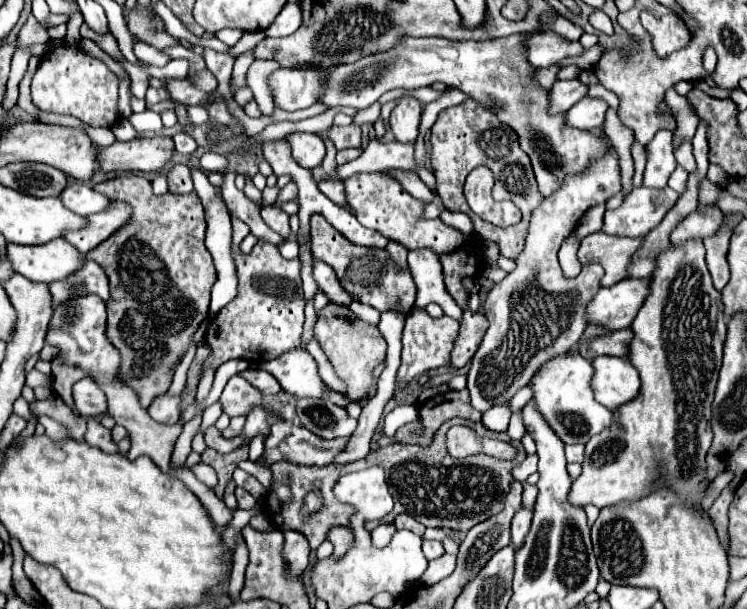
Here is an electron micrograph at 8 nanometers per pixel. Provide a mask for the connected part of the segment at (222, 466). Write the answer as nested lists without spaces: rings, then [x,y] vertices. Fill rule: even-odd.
[[[248,442],[242,444],[240,448],[236,448],[230,454],[218,454],[218,452],[210,450],[210,448],[206,448],[202,452],[202,462],[210,464],[216,470],[216,474],[218,474],[218,484],[214,488],[214,492],[216,492],[218,498],[224,498],[224,490],[226,490],[226,486],[232,480],[232,472],[234,472],[234,468],[242,460],[248,460]]]

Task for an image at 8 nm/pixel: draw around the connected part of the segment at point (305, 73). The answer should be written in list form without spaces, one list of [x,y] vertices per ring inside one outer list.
[[[280,68],[268,78],[272,88],[272,98],[276,108],[300,110],[316,102],[320,94],[320,82],[324,80],[324,70],[320,68]]]

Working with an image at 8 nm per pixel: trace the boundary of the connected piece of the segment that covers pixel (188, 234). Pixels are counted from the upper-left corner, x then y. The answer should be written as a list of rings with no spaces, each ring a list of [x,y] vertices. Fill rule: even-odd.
[[[118,176],[118,178],[106,180],[106,182],[102,182],[102,184],[96,184],[94,190],[100,192],[100,194],[104,194],[104,196],[108,196],[110,200],[122,200],[122,202],[126,202],[126,204],[132,208],[132,218],[130,218],[122,228],[118,228],[108,240],[104,240],[104,242],[98,244],[92,252],[88,252],[86,256],[92,258],[92,260],[96,260],[98,264],[102,264],[106,276],[110,278],[110,292],[112,292],[112,296],[110,296],[110,300],[106,302],[106,310],[108,310],[106,334],[108,334],[108,340],[120,350],[120,370],[118,370],[120,374],[118,374],[118,380],[120,380],[124,386],[128,386],[128,388],[132,388],[134,392],[138,392],[140,404],[144,404],[144,408],[148,408],[148,404],[150,404],[156,396],[160,396],[160,394],[164,394],[164,392],[168,390],[168,386],[170,386],[170,382],[172,382],[174,368],[176,368],[176,364],[180,362],[180,358],[184,356],[184,352],[188,350],[192,334],[194,334],[196,328],[202,324],[202,320],[208,316],[210,288],[212,288],[214,282],[216,282],[216,268],[214,268],[214,260],[212,260],[210,252],[208,252],[206,246],[204,246],[206,216],[204,216],[204,208],[202,204],[200,204],[200,198],[196,196],[196,192],[190,192],[190,194],[170,194],[170,192],[166,192],[166,194],[162,194],[162,196],[156,196],[156,194],[152,192],[151,182],[148,182],[148,180],[142,178],[142,176]]]

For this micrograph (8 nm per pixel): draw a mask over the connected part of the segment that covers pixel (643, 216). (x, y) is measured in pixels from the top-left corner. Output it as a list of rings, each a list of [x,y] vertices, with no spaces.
[[[646,186],[634,188],[624,198],[620,208],[606,210],[602,232],[612,236],[640,238],[656,224],[660,224],[660,220],[676,204],[676,200],[678,192],[668,186],[662,190],[652,190]]]

